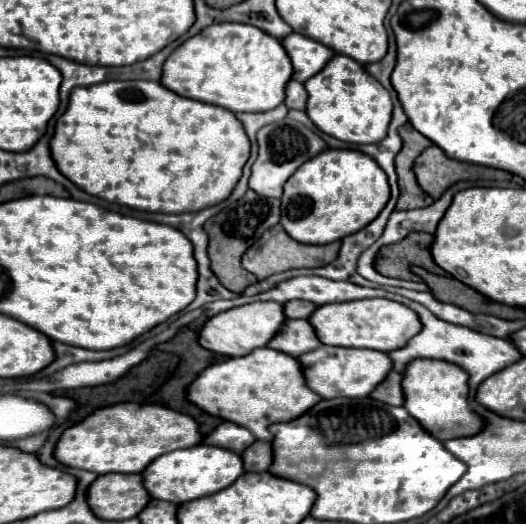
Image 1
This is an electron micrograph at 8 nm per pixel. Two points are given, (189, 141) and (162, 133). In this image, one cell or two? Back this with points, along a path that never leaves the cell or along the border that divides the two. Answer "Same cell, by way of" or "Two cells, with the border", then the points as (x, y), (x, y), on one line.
Same cell, by way of (176, 141)

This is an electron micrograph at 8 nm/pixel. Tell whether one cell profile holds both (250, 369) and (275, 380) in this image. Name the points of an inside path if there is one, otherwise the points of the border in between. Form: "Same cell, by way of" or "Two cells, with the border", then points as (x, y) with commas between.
Same cell, by way of (264, 369)

